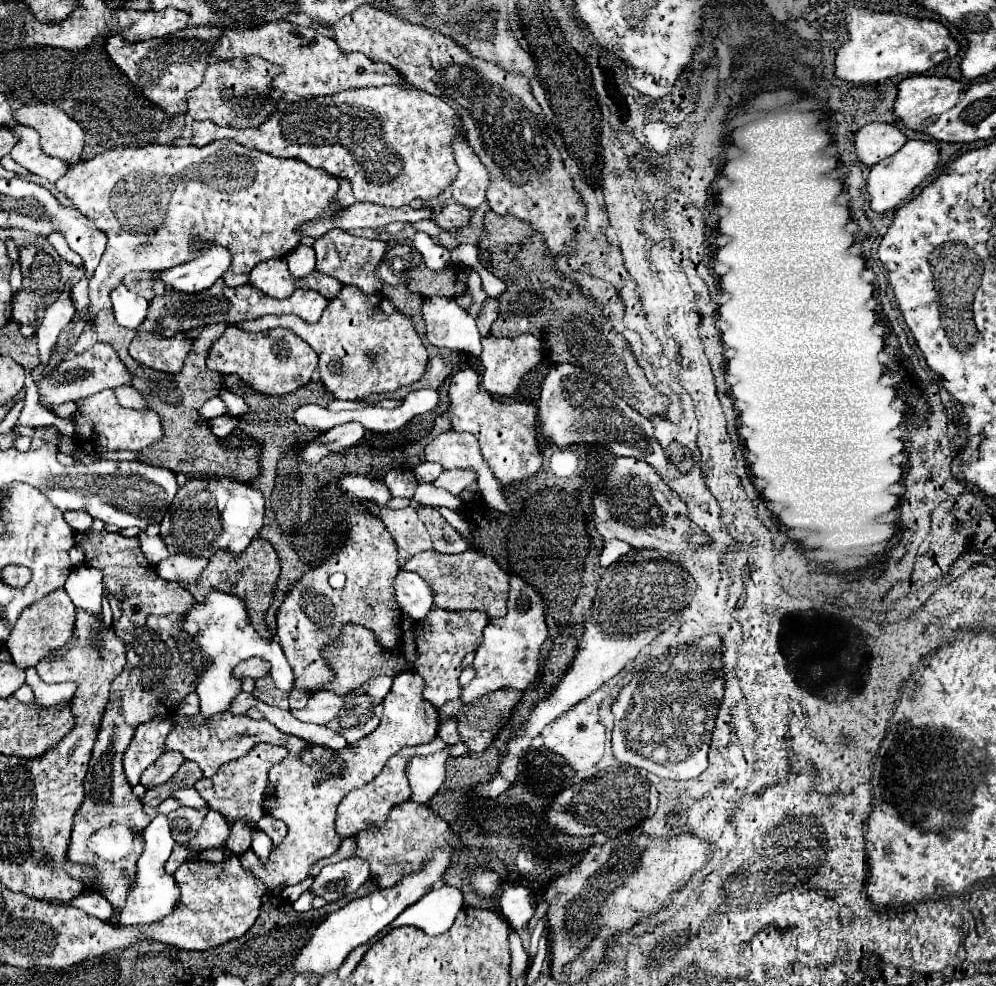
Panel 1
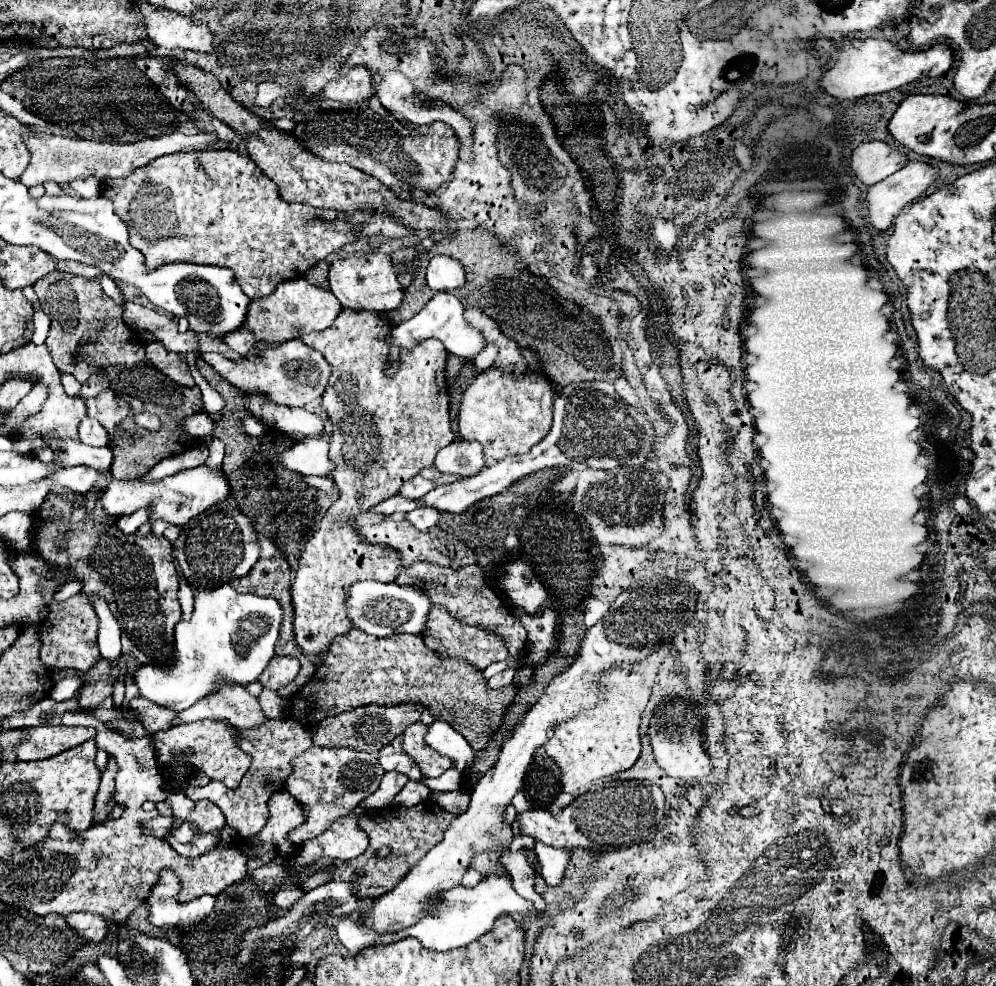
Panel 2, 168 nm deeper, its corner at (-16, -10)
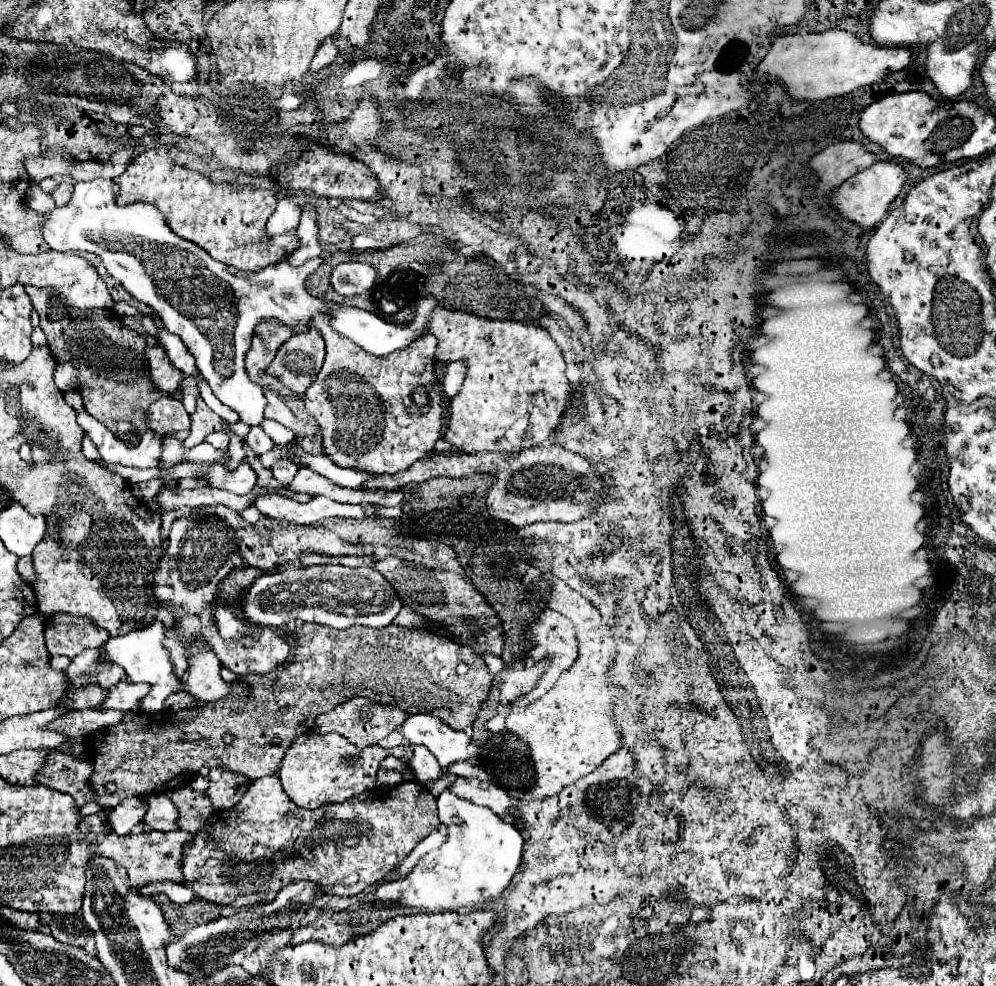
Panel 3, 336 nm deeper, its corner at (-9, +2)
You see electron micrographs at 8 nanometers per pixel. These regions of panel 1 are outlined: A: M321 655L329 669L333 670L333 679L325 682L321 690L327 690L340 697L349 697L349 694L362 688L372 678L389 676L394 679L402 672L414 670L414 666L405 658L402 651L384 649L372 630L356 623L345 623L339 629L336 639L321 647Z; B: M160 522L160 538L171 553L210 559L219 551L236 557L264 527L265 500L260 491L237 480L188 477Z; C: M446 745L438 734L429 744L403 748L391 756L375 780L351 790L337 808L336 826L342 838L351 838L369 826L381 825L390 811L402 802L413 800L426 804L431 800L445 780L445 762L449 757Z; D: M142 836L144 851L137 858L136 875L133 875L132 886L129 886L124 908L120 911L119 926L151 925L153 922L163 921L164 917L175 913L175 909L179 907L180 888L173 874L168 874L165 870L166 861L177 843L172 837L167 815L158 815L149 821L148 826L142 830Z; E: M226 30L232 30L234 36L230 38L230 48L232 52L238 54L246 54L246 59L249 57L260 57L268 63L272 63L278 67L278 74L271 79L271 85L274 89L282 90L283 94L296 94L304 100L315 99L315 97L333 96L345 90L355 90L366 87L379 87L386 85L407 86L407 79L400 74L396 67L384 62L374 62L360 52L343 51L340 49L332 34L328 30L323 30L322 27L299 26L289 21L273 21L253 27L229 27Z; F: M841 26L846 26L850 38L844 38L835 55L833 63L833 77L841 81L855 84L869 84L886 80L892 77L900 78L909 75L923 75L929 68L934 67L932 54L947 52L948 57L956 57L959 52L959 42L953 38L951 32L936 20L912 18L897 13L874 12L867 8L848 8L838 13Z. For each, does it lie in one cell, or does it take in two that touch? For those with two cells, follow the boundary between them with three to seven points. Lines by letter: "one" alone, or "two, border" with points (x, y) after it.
A: one
B: one
C: two, border (444, 749), (424, 756), (415, 756), (406, 765), (406, 776), (411, 799)
D: one
E: one
F: one

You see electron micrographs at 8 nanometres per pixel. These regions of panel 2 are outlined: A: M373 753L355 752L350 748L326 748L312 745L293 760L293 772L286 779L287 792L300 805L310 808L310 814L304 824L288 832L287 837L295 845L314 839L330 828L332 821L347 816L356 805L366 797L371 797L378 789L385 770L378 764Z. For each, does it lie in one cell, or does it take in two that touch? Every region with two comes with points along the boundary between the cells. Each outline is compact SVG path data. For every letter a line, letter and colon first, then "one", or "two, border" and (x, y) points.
A: one

